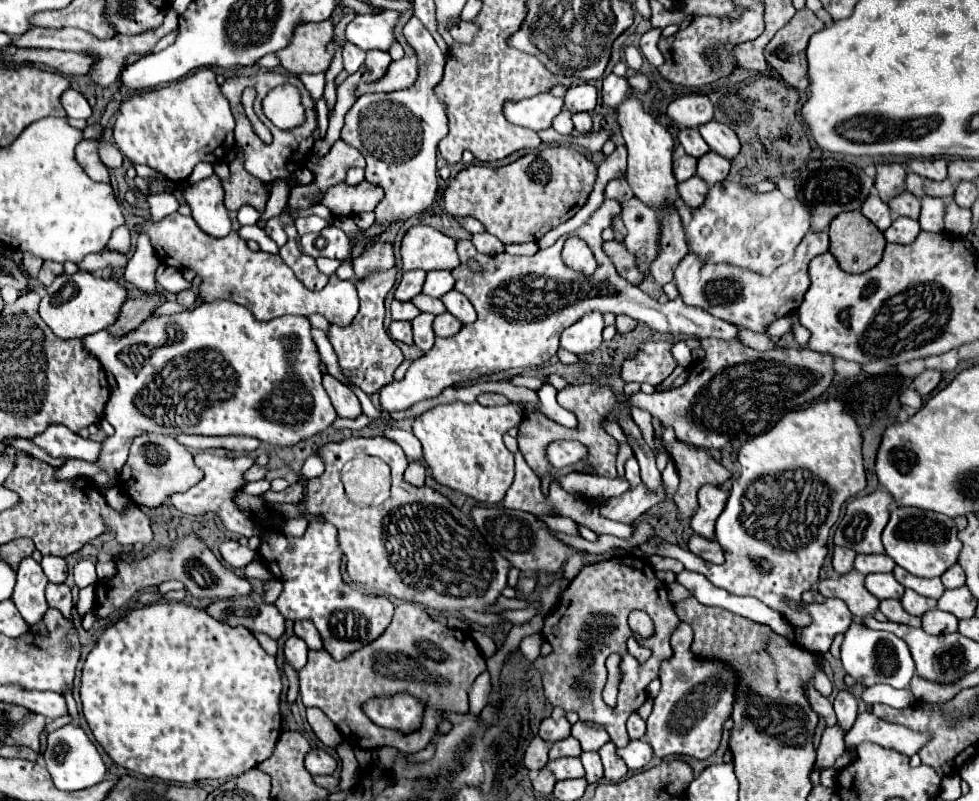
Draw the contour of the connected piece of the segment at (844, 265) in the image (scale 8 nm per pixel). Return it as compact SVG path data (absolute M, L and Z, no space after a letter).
M860 211L840 213L830 223L830 249L828 251L836 257L840 269L848 273L864 273L876 267L882 259L884 245L886 245L886 239L880 233L880 229L876 229L876 225L872 225Z

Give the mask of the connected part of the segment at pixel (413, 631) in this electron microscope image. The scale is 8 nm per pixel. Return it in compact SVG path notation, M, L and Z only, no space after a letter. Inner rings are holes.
M402 603L396 607L388 629L376 641L350 653L342 661L334 661L326 649L308 651L308 663L298 675L304 707L322 709L344 735L344 743L360 749L378 749L388 745L404 753L418 753L430 743L440 709L460 713L468 711L468 689L482 671L486 671L486 659L468 633L430 619L420 605ZM398 691L408 691L424 703L428 701L424 727L416 733L400 735L396 731L382 729L368 721L362 711L364 701L372 697L390 697Z

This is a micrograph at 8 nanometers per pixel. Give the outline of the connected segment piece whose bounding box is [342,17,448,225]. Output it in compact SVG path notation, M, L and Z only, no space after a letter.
M416 17L404 25L404 37L420 63L416 85L394 93L360 97L346 113L342 127L342 139L356 147L366 159L366 181L374 181L384 189L384 199L376 205L374 213L376 221L386 225L406 221L434 203L438 189L436 149L438 141L448 133L446 105L434 91L444 77L446 57L430 31Z

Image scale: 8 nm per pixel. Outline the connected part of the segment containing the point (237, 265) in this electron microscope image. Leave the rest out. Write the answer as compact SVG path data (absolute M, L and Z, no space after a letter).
M172 213L160 223L144 223L144 229L150 233L152 247L164 265L176 267L180 271L194 269L202 277L200 297L210 303L214 299L230 299L238 305L250 307L252 315L258 321L270 321L282 315L312 315L320 313L330 323L350 325L352 317L358 313L358 293L352 281L342 281L336 275L330 275L328 285L322 291L306 289L292 273L292 269L280 259L280 255L270 255L264 251L250 251L246 241L232 231L228 237L214 239L198 229L194 219L188 215Z

